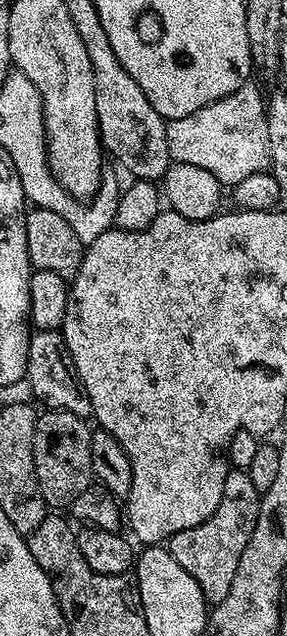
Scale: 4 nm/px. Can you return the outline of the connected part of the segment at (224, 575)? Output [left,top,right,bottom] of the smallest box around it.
[166,468,261,606]

